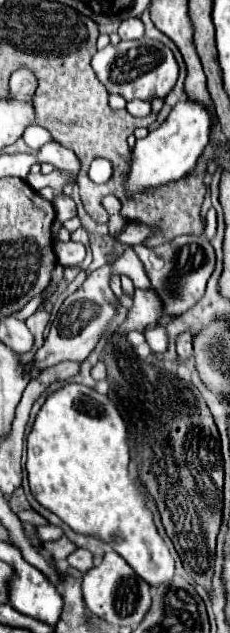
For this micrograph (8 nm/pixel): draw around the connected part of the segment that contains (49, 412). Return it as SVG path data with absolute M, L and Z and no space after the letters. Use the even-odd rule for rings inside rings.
M70 383L46 399L28 435L26 471L32 495L76 533L110 543L144 581L158 587L174 577L174 559L154 525L140 481L128 473L128 463L126 423L106 395Z

